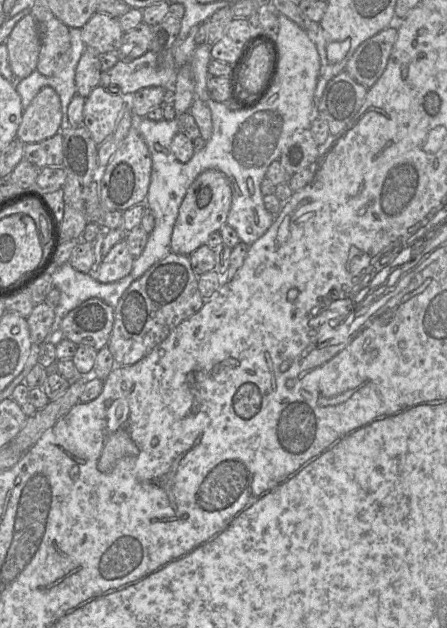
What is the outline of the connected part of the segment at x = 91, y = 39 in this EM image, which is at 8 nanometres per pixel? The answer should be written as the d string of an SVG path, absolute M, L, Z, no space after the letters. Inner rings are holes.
M95 13L81 29L86 49L99 55L116 52L123 35L118 18L104 13Z

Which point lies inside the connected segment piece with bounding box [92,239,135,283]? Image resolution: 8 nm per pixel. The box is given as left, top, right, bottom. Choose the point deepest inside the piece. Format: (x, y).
(118, 263)

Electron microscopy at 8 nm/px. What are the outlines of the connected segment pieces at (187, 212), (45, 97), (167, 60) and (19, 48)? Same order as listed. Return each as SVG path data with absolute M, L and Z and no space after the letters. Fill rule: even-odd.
M216 169L202 172L190 185L180 205L171 237L171 253L189 256L206 245L209 236L227 224L231 202L231 182L228 177Z
M44 87L23 110L17 138L24 143L46 140L60 131L61 121L60 97L52 87Z
M171 49L157 53L148 51L131 62L118 61L110 70L102 72L99 86L106 88L112 94L124 97L131 97L138 90L148 87L173 89L178 69Z
M32 14L26 15L15 25L4 44L11 70L19 80L36 70L41 38L38 23Z

